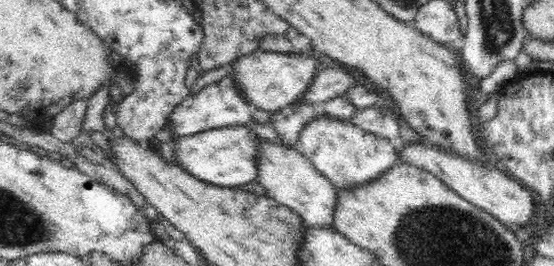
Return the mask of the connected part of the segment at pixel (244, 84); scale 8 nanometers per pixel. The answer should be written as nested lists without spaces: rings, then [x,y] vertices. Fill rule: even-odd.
[[[260,48],[239,58],[233,64],[233,81],[253,109],[276,111],[298,102],[318,74],[316,59],[303,52],[278,53]]]

